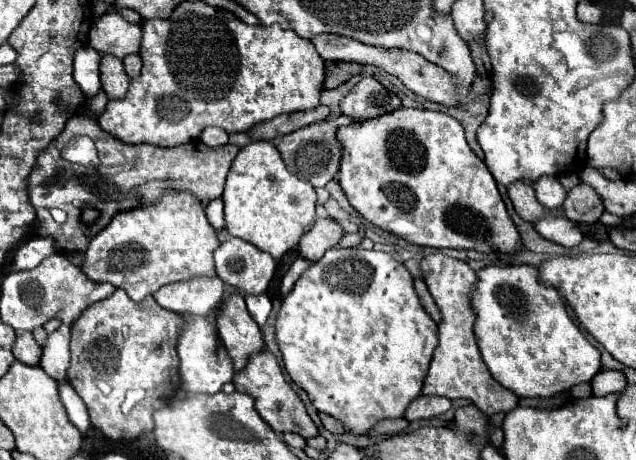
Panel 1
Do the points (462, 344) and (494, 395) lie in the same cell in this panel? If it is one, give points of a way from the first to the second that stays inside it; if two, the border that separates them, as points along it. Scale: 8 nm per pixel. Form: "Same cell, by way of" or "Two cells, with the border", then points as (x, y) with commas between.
Same cell, by way of (463, 359)

